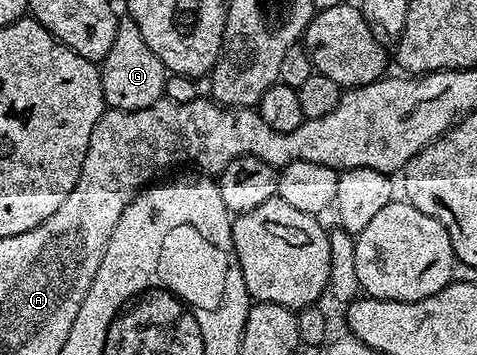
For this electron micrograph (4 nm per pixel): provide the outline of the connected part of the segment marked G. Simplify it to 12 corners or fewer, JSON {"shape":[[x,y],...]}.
{"shape":[[120,20],[99,65],[104,106],[147,109],[168,76],[137,23]]}

